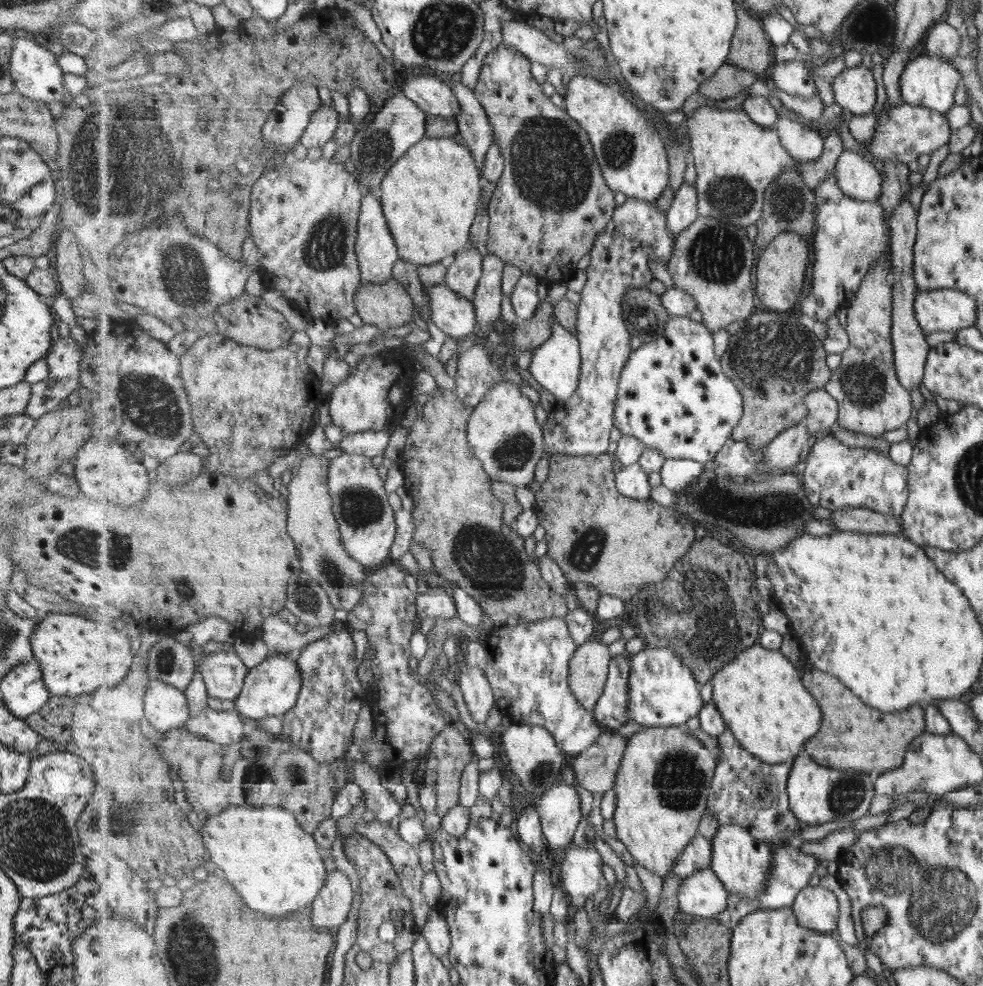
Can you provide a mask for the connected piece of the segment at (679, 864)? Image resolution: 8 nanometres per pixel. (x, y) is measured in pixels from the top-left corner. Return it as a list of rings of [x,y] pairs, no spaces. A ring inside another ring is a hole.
[[[698,835],[677,859],[672,868],[673,874],[686,878],[697,871],[712,868],[712,852],[712,840]]]

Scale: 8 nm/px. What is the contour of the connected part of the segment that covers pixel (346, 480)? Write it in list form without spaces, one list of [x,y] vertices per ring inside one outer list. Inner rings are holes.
[[[343,453],[330,460],[329,485],[334,497],[334,513],[342,531],[346,551],[365,566],[384,566],[390,562],[391,549],[397,536],[395,511],[389,504],[385,480],[368,456]]]

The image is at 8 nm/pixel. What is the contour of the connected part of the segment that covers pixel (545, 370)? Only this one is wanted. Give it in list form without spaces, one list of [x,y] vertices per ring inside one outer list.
[[[553,315],[553,335],[544,342],[539,349],[532,353],[530,373],[543,386],[550,391],[558,400],[558,404],[570,399],[579,388],[580,375],[582,372],[582,354],[578,336],[565,329],[557,316]]]

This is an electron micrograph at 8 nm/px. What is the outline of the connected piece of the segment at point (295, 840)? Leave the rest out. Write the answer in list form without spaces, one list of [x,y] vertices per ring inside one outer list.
[[[270,805],[241,806],[227,808],[219,815],[211,815],[200,829],[203,841],[210,850],[212,862],[219,873],[237,888],[241,898],[259,912],[287,916],[293,910],[305,909],[317,900],[322,888],[326,886],[327,866],[323,862],[324,850],[315,841],[313,834],[307,833],[293,812]]]

